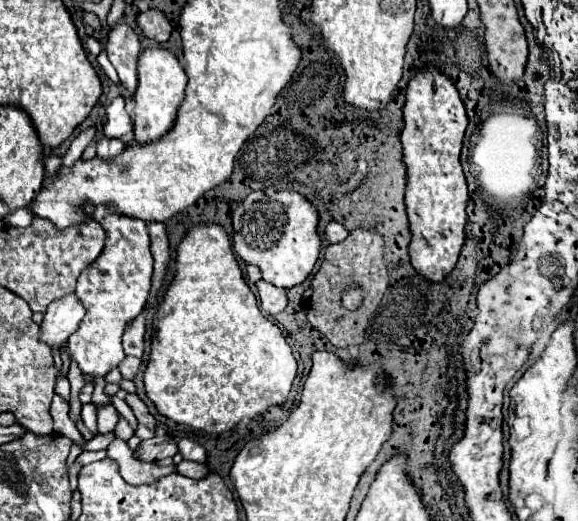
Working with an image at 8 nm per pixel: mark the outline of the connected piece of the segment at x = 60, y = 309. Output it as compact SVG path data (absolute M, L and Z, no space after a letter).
M74 294L54 300L44 312L44 320L40 324L40 342L48 344L50 348L60 348L78 328L84 314L84 306L76 300Z

